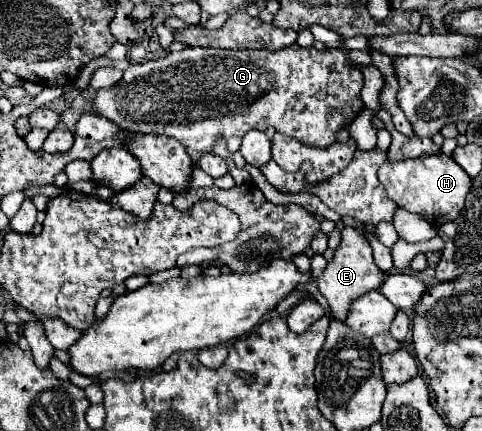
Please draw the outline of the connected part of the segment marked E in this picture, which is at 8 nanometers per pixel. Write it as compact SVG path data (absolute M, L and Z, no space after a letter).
M344 227L340 249L336 249L334 259L326 265L322 277L318 279L318 289L324 295L324 299L328 301L332 317L342 319L342 323L344 323L350 303L356 301L360 295L378 289L382 285L382 281L384 281L384 273L374 263L372 247L368 245L366 237L360 231L352 229L352 227Z

